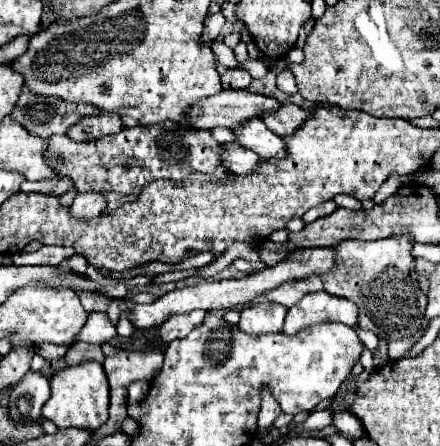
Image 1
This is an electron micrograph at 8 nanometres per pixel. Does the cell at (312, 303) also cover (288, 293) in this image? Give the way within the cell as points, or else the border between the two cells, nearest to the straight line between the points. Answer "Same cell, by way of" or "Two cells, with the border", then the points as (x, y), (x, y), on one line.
Two cells, with the border (288, 309), (291, 308), (292, 305), (298, 303), (299, 300), (302, 300), (303, 296), (306, 296), (307, 294), (313, 292), (324, 290)

